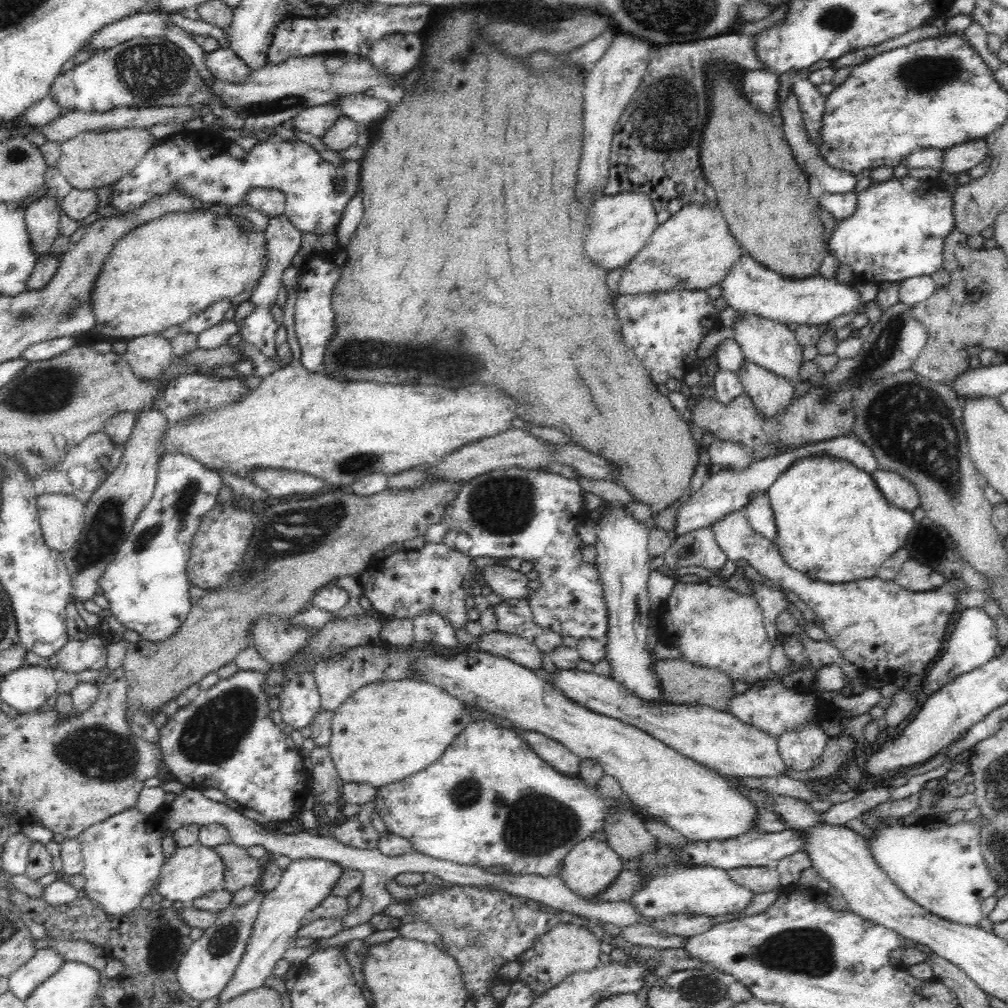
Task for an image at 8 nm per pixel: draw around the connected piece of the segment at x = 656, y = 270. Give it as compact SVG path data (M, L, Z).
M688 204L658 225L650 243L627 262L618 294L661 293L676 288L704 290L722 282L744 255L745 251L732 237L719 206Z

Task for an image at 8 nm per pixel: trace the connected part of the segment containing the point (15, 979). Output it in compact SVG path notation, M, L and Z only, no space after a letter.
M38 949L28 964L9 976L9 990L25 1002L25 998L40 983L56 973L65 962L65 958L56 949Z

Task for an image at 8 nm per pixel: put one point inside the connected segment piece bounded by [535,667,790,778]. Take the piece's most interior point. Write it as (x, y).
(716, 739)

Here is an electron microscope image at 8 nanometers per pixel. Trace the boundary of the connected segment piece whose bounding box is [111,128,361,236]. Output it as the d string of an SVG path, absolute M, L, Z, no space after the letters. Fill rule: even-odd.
M210 128L168 136L156 146L152 146L144 158L141 158L138 166L135 166L128 174L124 174L118 182L113 184L111 205L116 208L118 214L126 214L126 212L132 212L132 210L144 206L146 202L152 202L155 196L166 194L172 187L180 187L184 193L188 193L192 199L196 199L204 206L216 204L244 206L248 205L248 203L244 203L244 195L251 188L278 189L285 194L288 216L295 228L302 233L320 236L335 233L348 202L360 189L360 160L355 162L344 160L346 164L334 165L324 159L313 146L300 139L289 140L281 138L279 135L270 134L266 140L259 139L259 142L254 145L244 160L232 157L226 151L225 146L224 135L218 134ZM338 177L343 177L345 182L341 191L335 189Z

